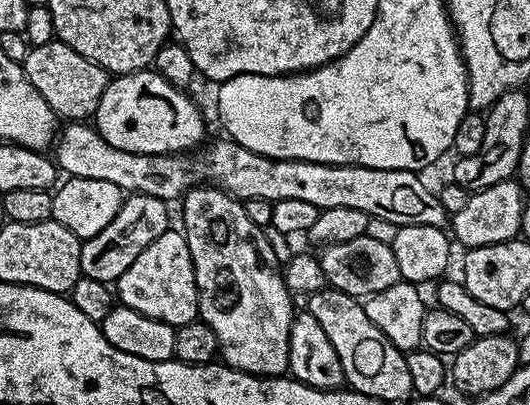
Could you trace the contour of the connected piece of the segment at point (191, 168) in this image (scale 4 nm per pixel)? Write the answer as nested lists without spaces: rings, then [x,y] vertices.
[[[69,123],[60,130],[56,138],[55,164],[62,174],[69,177],[103,179],[107,183],[115,183],[115,187],[126,194],[155,195],[155,199],[166,203],[173,203],[173,200],[176,202],[190,189],[208,183],[230,193],[242,203],[247,200],[275,202],[299,199],[320,210],[355,207],[355,211],[363,211],[372,220],[386,221],[396,226],[423,223],[427,227],[446,228],[447,214],[443,203],[439,203],[436,192],[432,188],[429,190],[412,169],[276,161],[274,157],[264,157],[255,151],[247,151],[247,147],[228,139],[211,141],[200,151],[193,151],[188,155],[132,153],[111,147],[111,143],[107,143],[107,139],[103,139],[92,124]]]

